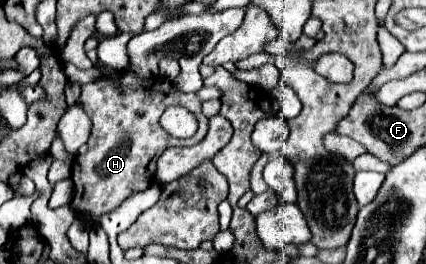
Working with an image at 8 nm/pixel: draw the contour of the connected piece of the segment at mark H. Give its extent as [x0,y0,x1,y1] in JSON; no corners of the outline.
[73,70,209,224]

